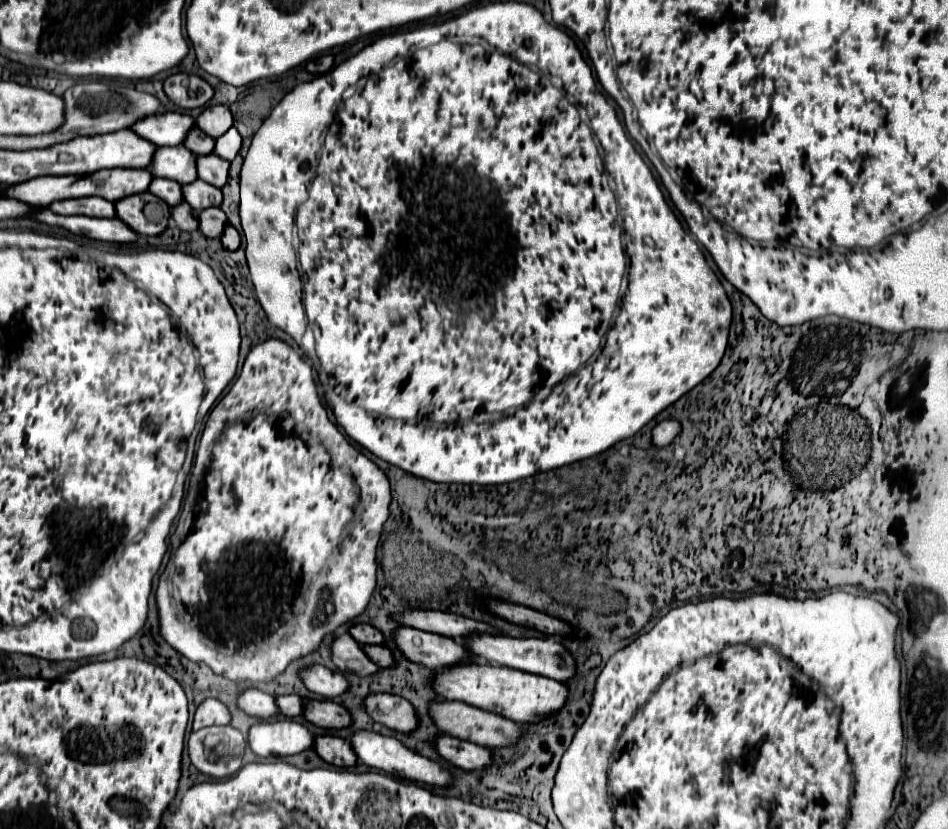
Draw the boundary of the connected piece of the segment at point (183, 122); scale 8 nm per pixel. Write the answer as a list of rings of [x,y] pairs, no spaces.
[[[164,112],[138,120],[136,126],[132,124],[132,132],[138,132],[138,136],[156,146],[178,146],[184,142],[186,132],[192,126],[194,120],[190,116],[178,112]]]

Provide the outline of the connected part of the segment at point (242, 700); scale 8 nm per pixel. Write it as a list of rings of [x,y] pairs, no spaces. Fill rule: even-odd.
[[[246,688],[244,692],[240,692],[238,696],[238,706],[250,714],[250,716],[258,716],[258,718],[270,718],[278,712],[276,704],[274,704],[274,696],[258,690],[258,688]]]

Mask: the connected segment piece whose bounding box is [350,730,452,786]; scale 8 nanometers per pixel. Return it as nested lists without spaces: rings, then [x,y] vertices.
[[[356,730],[350,738],[350,746],[356,752],[358,760],[374,770],[390,772],[390,774],[404,778],[404,780],[420,780],[420,782],[432,784],[432,786],[448,786],[452,782],[452,776],[446,770],[442,770],[436,762],[412,752],[394,736],[382,736],[382,734],[370,732],[370,730]]]

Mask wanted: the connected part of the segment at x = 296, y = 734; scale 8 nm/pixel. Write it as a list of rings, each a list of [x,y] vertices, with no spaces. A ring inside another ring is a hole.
[[[294,720],[258,722],[248,732],[248,744],[254,754],[266,756],[290,756],[298,754],[314,744],[314,736]]]

